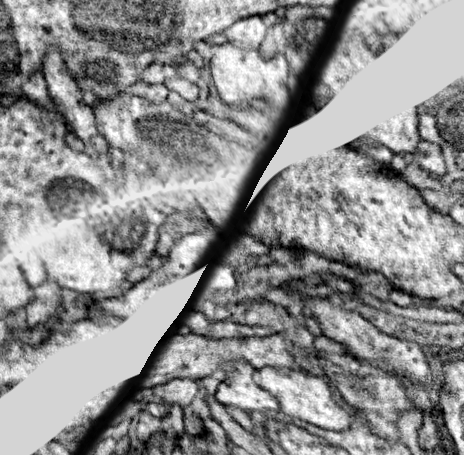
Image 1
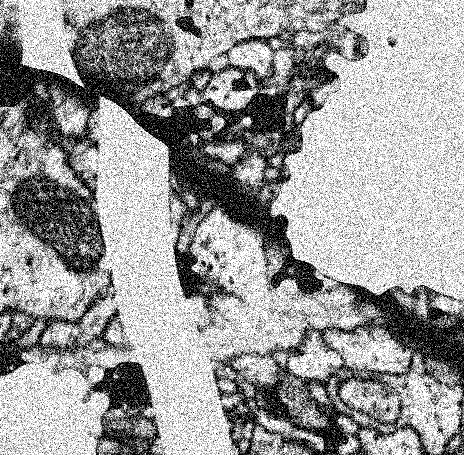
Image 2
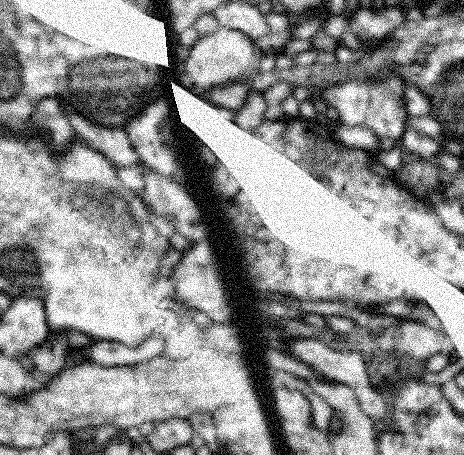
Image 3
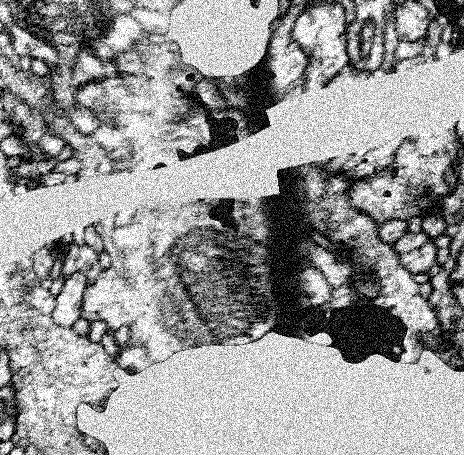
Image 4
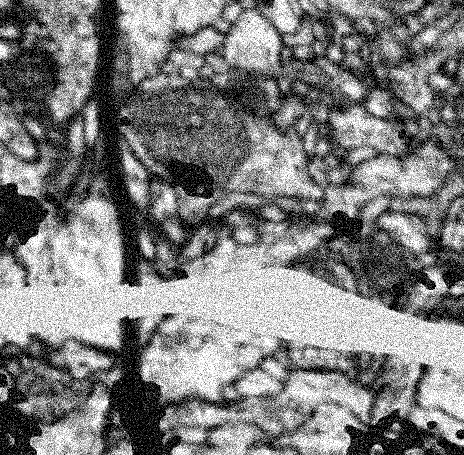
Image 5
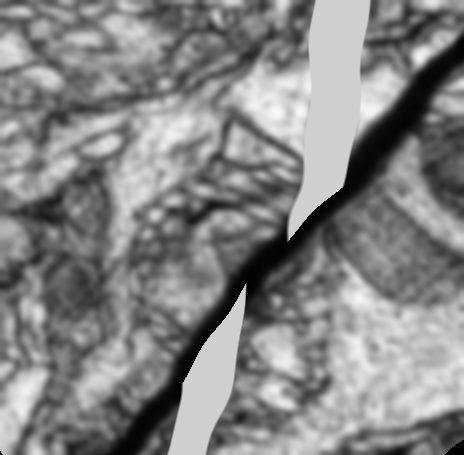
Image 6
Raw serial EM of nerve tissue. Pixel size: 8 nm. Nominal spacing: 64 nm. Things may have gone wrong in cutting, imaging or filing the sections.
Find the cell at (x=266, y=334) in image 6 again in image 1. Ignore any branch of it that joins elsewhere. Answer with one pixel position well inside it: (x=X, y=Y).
(x=237, y=73)

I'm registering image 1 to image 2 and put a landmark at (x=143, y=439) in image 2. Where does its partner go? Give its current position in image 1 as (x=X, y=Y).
(x=140, y=441)

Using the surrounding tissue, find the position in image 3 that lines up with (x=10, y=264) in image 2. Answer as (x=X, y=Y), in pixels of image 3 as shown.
(x=68, y=283)

